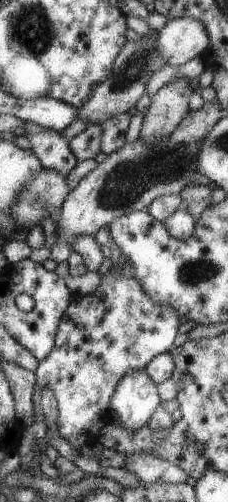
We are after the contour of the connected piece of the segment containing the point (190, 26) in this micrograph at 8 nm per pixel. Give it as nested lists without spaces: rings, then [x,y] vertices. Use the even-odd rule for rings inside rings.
[[[179,17],[167,20],[157,33],[155,50],[166,60],[166,64],[176,67],[189,59],[201,55],[207,49],[209,39],[203,23],[189,17]]]

